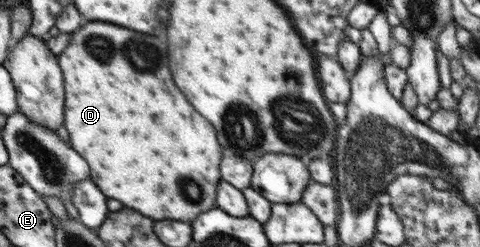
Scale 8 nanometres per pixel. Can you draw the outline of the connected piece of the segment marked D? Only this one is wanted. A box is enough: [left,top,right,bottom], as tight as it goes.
[56,22,222,222]

